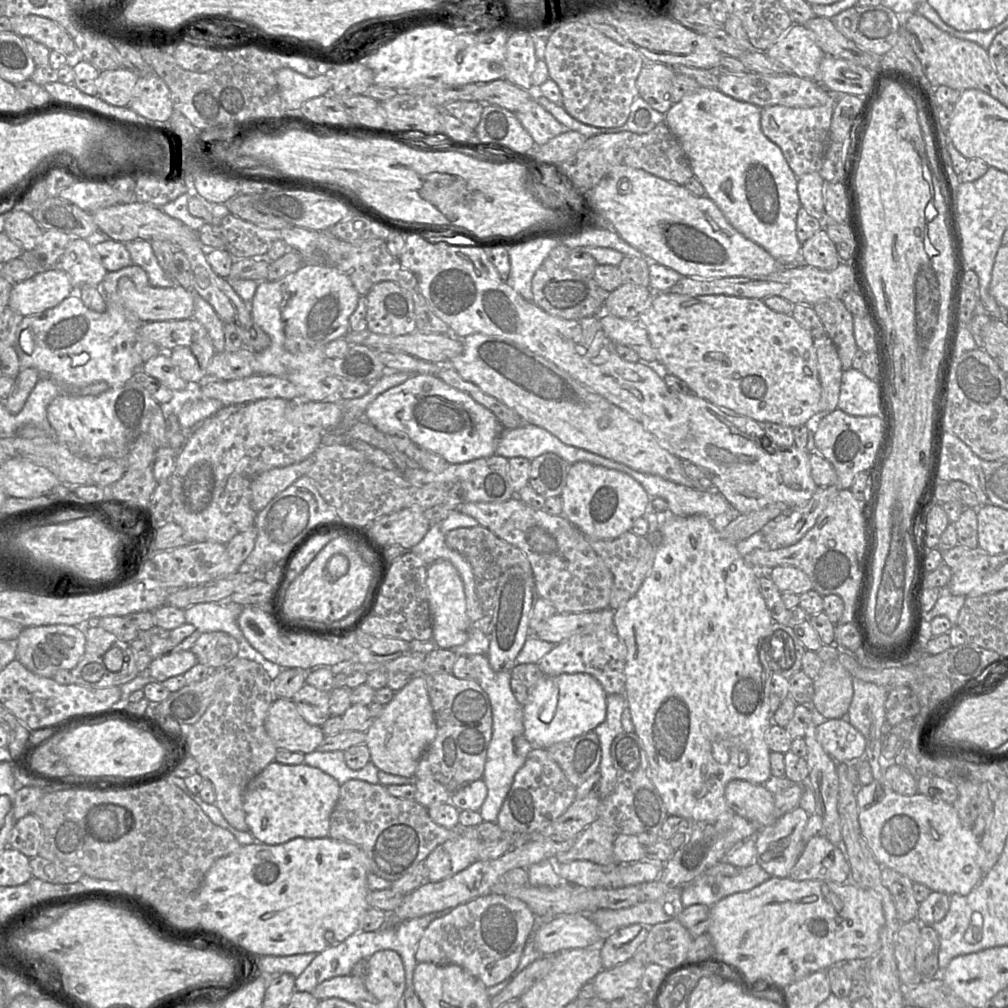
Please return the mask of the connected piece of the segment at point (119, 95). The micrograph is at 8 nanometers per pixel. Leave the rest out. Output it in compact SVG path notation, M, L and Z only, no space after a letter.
M125 67L101 71L98 77L98 96L113 106L128 107L138 76Z

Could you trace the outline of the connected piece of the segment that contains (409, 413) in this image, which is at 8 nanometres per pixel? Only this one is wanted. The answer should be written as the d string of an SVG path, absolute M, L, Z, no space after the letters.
M434 374L411 375L402 384L381 393L364 412L364 419L391 436L407 436L420 449L442 456L449 464L459 464L495 455L504 427L497 417L469 394L449 386Z

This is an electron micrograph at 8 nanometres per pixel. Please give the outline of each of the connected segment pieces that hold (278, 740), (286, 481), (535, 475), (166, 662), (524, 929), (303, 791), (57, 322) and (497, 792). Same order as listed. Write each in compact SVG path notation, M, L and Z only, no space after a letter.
M275 698L265 718L265 729L277 749L303 754L317 750L325 735L320 726L308 723L292 699Z
M314 456L286 467L273 468L258 474L251 482L251 507L258 513L280 492L306 475L314 463Z
M544 453L531 461L528 485L545 499L560 496L569 466L558 455Z
M186 650L153 659L147 670L155 681L162 683L168 678L183 675L197 663L194 653Z
M488 894L486 896L481 896L474 898L464 904L458 905L451 911L435 920L433 920L425 929L417 947L417 952L415 958L417 962L428 962L433 964L457 964L471 973L473 976L478 978L483 982L483 984L489 988L497 985L508 978L514 970L517 968L520 958L522 956L526 942L529 940L531 934L534 932L534 914L528 908L528 906L517 898L512 898L504 895Z
M271 762L248 784L243 809L250 833L262 844L278 845L294 838L325 838L329 836L330 816L337 804L340 784L318 768L304 763L285 765Z
M131 264L117 271L108 271L98 286L106 302L104 312L96 312L87 308L79 295L73 292L53 308L23 317L17 327L14 341L20 371L26 368L34 368L40 373L40 378L48 377L58 384L76 387L83 387L100 381L107 382L110 386L120 386L130 381L135 371L143 364L134 350L134 344L138 338L138 329L145 322L141 322L124 307L117 289L118 280L121 277L128 277L137 289L149 285L147 273L140 266Z
M472 654L467 656L477 673L477 683L487 693L492 709L492 738L487 750L482 780L487 787L487 796L478 811L485 822L496 823L502 804L511 788L516 772L523 766L532 745L524 736L523 706L512 694L511 671L494 671L487 655Z

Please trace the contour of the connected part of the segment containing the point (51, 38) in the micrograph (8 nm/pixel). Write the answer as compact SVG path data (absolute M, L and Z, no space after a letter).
M37 15L13 16L10 18L12 32L21 37L31 37L63 55L72 54L76 46L69 34L56 22Z

